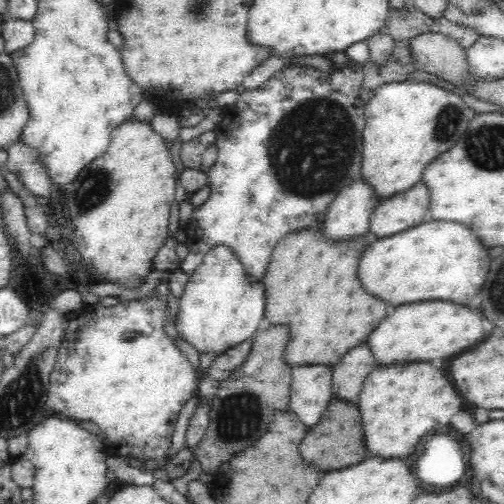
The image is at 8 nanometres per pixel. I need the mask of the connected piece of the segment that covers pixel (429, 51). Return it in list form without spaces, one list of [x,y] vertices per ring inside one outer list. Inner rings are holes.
[[[424,33],[413,40],[412,53],[422,70],[460,86],[465,60],[457,42],[440,33]]]

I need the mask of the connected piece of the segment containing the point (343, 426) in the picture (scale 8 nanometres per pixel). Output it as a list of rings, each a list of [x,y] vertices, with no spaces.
[[[332,399],[326,407],[320,422],[305,435],[299,444],[301,463],[318,474],[336,473],[342,469],[360,464],[367,454],[361,438],[361,424],[355,404]]]

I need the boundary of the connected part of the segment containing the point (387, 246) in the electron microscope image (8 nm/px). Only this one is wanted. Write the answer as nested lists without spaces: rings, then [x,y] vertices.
[[[427,219],[424,223],[404,230],[396,236],[382,240],[370,239],[362,249],[356,278],[371,297],[383,302],[389,310],[418,302],[450,302],[451,305],[468,306],[462,304],[462,300],[476,294],[476,290],[484,282],[486,270],[488,270],[488,256],[478,246],[472,234],[462,230],[462,226],[458,226],[456,222],[434,222]]]

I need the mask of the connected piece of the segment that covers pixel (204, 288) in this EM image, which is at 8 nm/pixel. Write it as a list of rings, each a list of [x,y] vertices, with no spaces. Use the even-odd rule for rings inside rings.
[[[222,248],[210,250],[204,262],[188,277],[183,294],[172,310],[174,330],[180,340],[190,344],[200,356],[216,360],[256,334],[264,312],[262,282],[250,282],[232,254]]]

